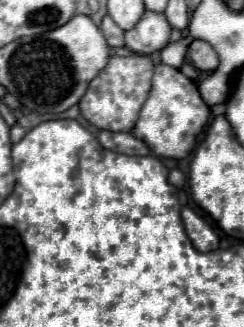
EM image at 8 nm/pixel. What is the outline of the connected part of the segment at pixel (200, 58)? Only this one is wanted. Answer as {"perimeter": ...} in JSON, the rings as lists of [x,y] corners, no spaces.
{"perimeter":[[[194,41],[188,49],[188,57],[200,71],[214,71],[218,67],[218,55],[206,41]]]}

